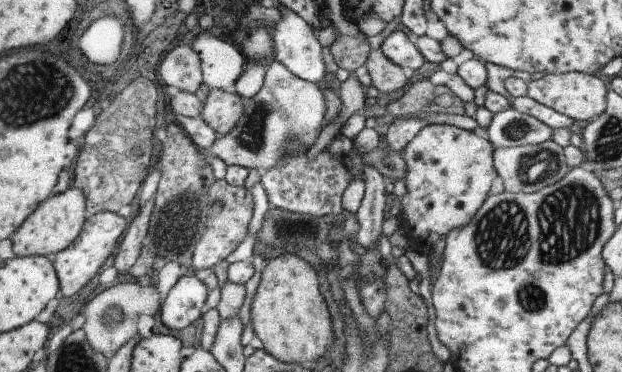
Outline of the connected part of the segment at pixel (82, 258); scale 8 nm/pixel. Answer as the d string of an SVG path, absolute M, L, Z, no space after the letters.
M100 211L98 214L91 215L85 222L81 236L74 241L66 250L52 257L52 261L57 270L61 281L61 292L64 296L74 296L78 294L98 272L106 260L116 252L120 246L120 240L125 237L128 220L118 216L112 211Z

